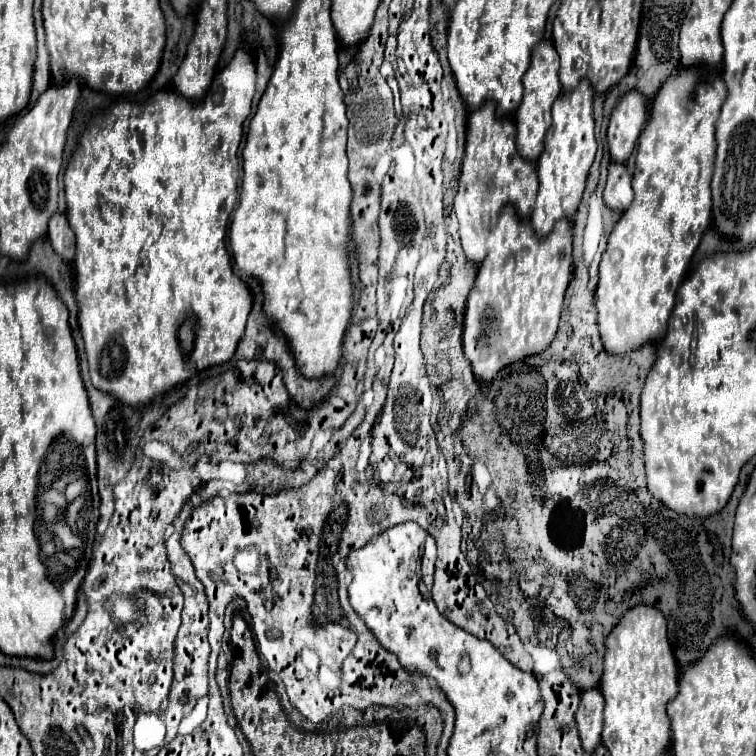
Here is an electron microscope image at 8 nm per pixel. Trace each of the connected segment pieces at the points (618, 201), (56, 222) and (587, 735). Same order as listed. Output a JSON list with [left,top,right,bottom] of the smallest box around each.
[[603,162,633,210],[47,212,75,262],[575,688,603,754]]

